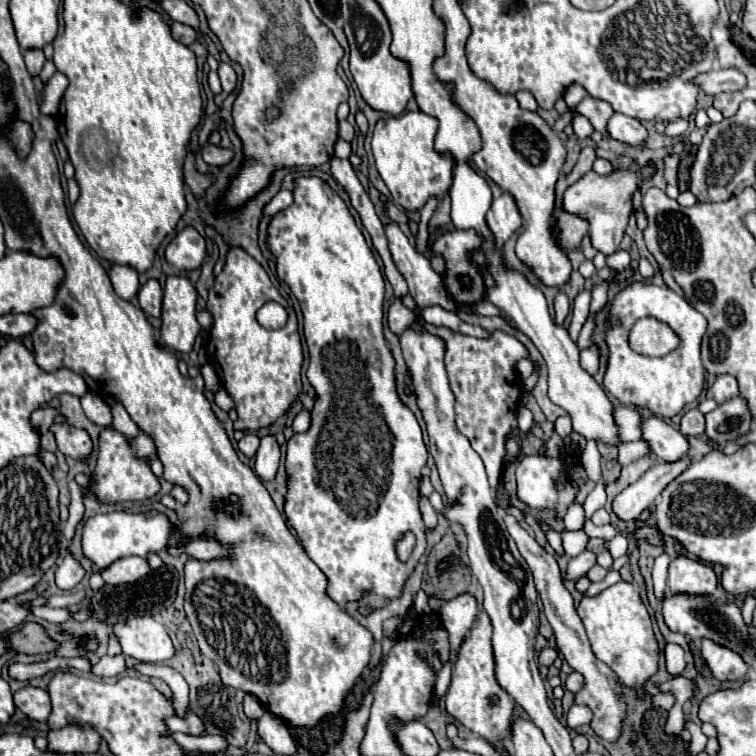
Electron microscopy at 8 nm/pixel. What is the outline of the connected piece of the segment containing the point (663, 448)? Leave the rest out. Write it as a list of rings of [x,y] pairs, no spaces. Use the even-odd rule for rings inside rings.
[[[641,417],[641,439],[649,443],[659,461],[677,461],[687,457],[687,439],[659,417]]]

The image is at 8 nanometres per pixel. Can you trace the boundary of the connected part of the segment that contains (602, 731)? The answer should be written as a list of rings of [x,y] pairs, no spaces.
[[[507,515],[505,525],[507,525],[511,537],[515,539],[523,559],[527,561],[527,565],[529,565],[529,569],[533,573],[535,587],[537,587],[537,591],[539,591],[539,595],[543,599],[545,615],[547,615],[547,619],[549,619],[549,623],[551,623],[551,627],[555,631],[557,649],[563,653],[565,661],[585,677],[585,689],[575,695],[575,703],[589,705],[591,711],[593,711],[593,721],[591,721],[593,731],[599,737],[607,739],[607,741],[615,741],[619,737],[619,729],[621,729],[621,723],[623,723],[625,711],[627,711],[627,707],[623,703],[623,697],[621,697],[621,685],[619,685],[617,675],[593,655],[587,633],[585,633],[585,627],[583,627],[583,623],[581,623],[581,619],[579,619],[579,615],[575,611],[571,593],[563,585],[563,579],[561,579],[561,573],[559,573],[559,567],[557,567],[557,561],[555,561],[553,553],[545,553],[545,549],[541,549],[537,545],[537,541],[525,529],[521,529],[521,525],[513,517]]]

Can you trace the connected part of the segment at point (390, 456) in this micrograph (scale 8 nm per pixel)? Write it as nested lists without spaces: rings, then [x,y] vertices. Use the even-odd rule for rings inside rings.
[[[299,177],[295,181],[295,203],[283,211],[279,211],[271,225],[269,225],[269,239],[267,245],[271,249],[271,253],[277,257],[277,275],[279,279],[283,279],[291,293],[295,295],[295,299],[301,305],[303,311],[303,333],[307,339],[307,349],[309,349],[309,369],[307,369],[307,379],[315,389],[315,405],[311,409],[311,427],[305,433],[297,433],[287,441],[287,457],[285,457],[285,469],[287,469],[287,495],[285,495],[285,517],[289,527],[295,529],[301,547],[305,549],[305,553],[309,555],[309,559],[323,571],[323,575],[327,577],[327,595],[339,603],[345,605],[349,601],[359,601],[363,597],[363,593],[375,593],[377,597],[389,601],[389,599],[397,599],[401,597],[403,585],[409,579],[409,575],[413,573],[419,557],[423,555],[427,543],[425,543],[425,525],[421,519],[421,511],[419,511],[419,479],[421,479],[421,467],[425,467],[427,463],[427,449],[421,437],[421,427],[415,419],[415,415],[411,413],[411,409],[399,399],[397,395],[397,387],[395,387],[395,359],[387,347],[387,341],[383,337],[383,293],[385,293],[385,283],[383,283],[383,275],[381,269],[363,237],[363,233],[359,231],[359,227],[355,225],[355,219],[351,217],[345,201],[319,177]],[[405,531],[413,531],[417,537],[417,545],[409,557],[407,563],[401,563],[395,555],[395,541],[405,533]]]

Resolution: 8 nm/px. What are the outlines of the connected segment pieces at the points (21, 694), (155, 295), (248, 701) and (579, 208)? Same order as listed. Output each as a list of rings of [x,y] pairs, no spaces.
[[[23,687],[15,693],[15,705],[33,721],[45,721],[51,715],[49,693],[37,687]]]
[[[155,279],[147,281],[137,295],[137,303],[145,311],[145,315],[151,315],[157,319],[161,315],[161,299],[163,299],[163,289]]]
[[[246,694],[243,700],[243,710],[250,720],[257,720],[263,716],[266,708],[255,696]]]
[[[645,165],[637,173],[633,169],[615,167],[609,175],[599,175],[591,169],[589,173],[585,173],[577,183],[573,183],[565,191],[561,207],[563,207],[563,211],[569,211],[571,215],[577,215],[577,217],[585,219],[589,223],[591,245],[597,251],[601,251],[605,255],[611,255],[611,253],[617,251],[617,247],[619,247],[619,243],[625,235],[629,215],[633,213],[633,193],[635,193],[635,189],[645,179],[651,179],[653,175],[655,175],[653,165]]]

